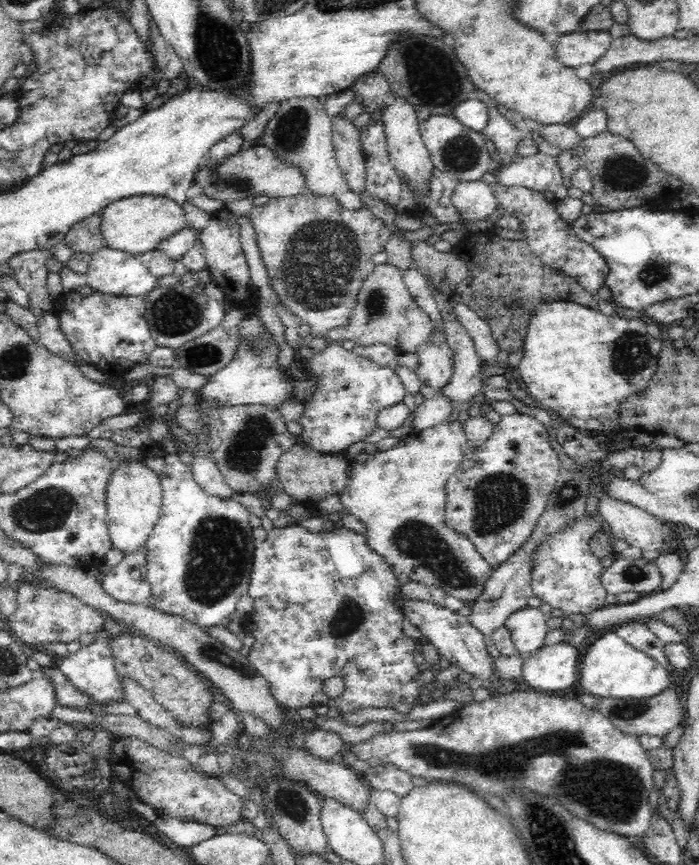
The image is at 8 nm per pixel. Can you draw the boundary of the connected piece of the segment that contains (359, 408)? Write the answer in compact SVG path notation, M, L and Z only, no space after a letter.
M331 342L322 352L316 352L310 360L302 362L306 368L306 374L311 377L308 381L318 382L316 390L312 392L312 398L304 404L304 414L300 418L302 434L297 436L298 442L310 447L321 455L336 455L346 457L346 449L354 442L360 442L371 434L378 424L379 413L387 407L398 402L403 402L407 394L404 384L399 380L395 372L395 366L382 367L374 362L358 356L354 352L345 350L340 342Z

